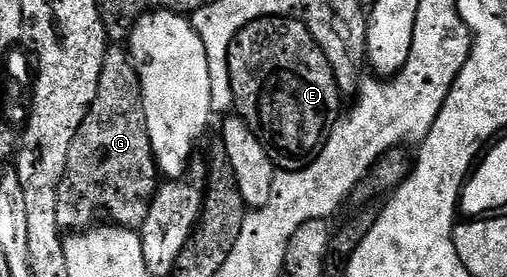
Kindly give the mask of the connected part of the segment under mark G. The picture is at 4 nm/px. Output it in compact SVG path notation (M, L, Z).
M107 51L98 93L72 150L68 150L68 166L58 194L59 226L62 230L82 230L99 219L98 212L107 212L113 223L138 230L148 218L150 201L159 187L160 173L148 138L138 70L129 51Z

